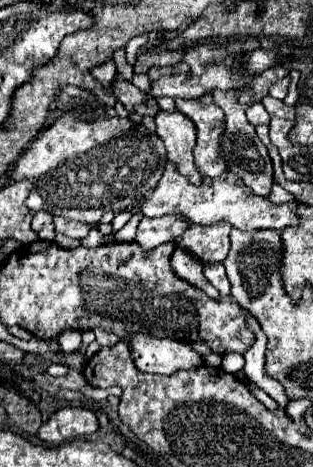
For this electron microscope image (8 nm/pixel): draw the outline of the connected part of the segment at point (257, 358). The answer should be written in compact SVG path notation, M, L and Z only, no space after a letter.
M246 313L246 321L248 321L248 327L252 329L252 333L256 335L256 341L254 345L248 349L248 353L244 355L246 359L246 365L244 365L244 373L246 373L246 379L254 385L258 385L262 391L266 391L278 405L280 409L286 411L286 405L288 405L288 397L282 389L282 385L278 381L274 381L266 369L264 369L264 351L266 351L266 335L262 333L258 321Z

